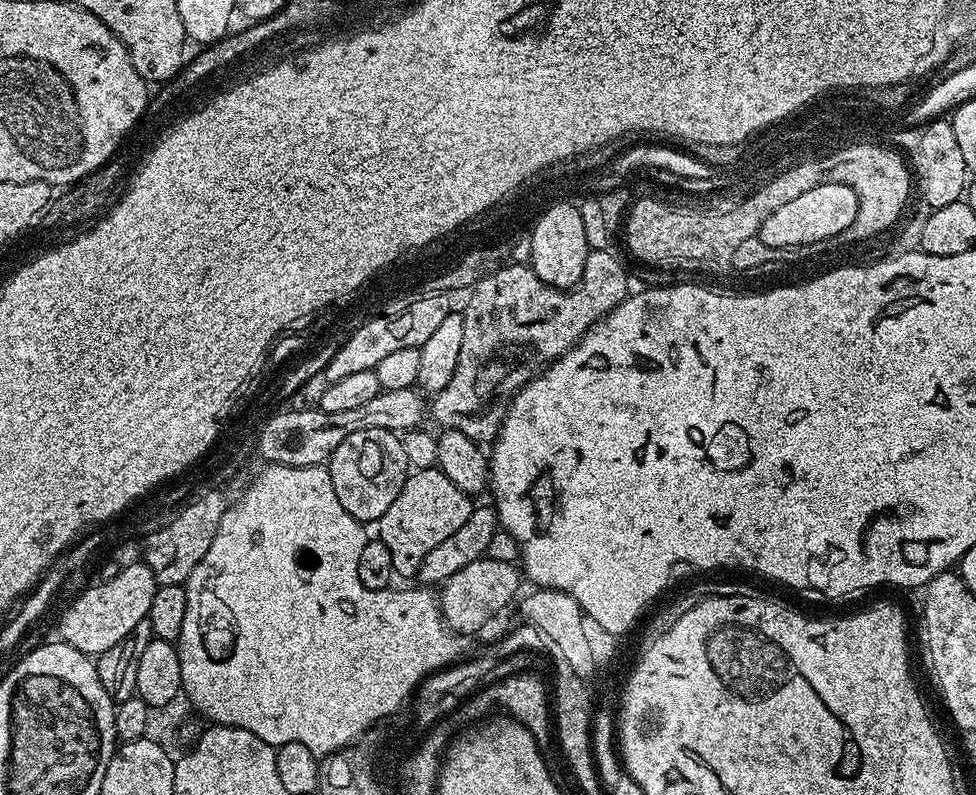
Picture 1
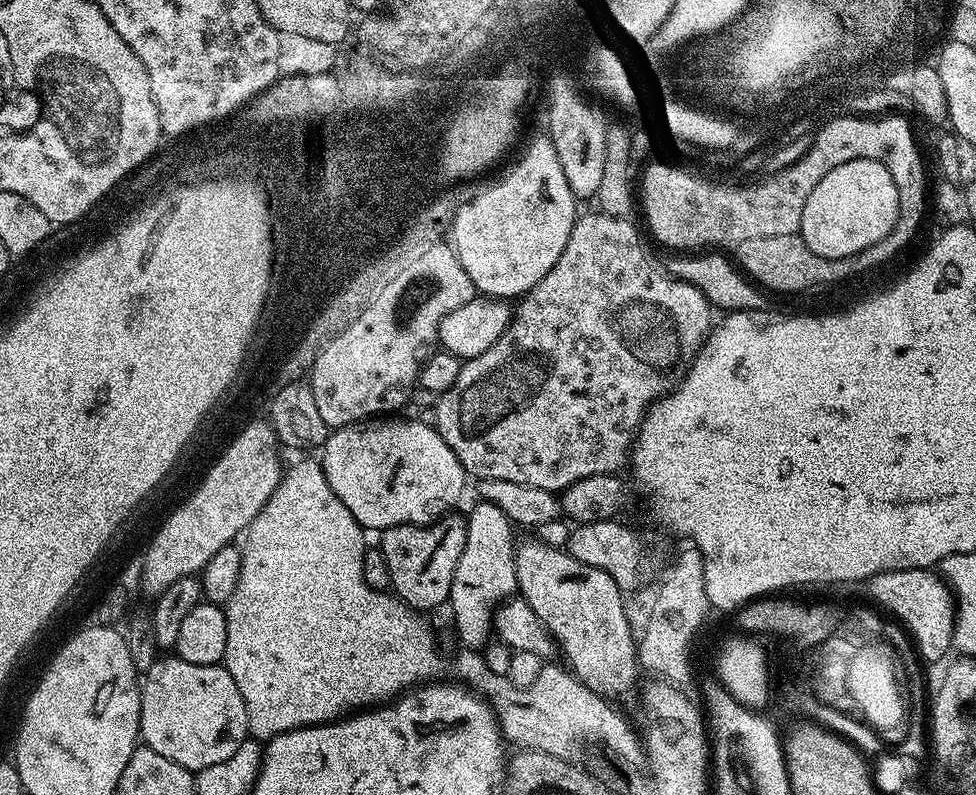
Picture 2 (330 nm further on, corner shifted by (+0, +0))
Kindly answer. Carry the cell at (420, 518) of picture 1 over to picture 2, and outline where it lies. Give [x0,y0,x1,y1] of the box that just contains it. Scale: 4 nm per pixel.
[378,514,467,610]

